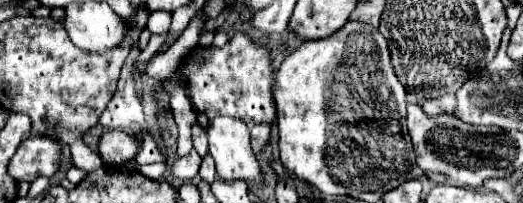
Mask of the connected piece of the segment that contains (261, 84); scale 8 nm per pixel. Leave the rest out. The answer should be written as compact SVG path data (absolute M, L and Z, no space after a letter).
M238 32L224 48L192 48L192 52L182 58L178 70L188 88L194 112L216 112L216 116L230 116L242 120L250 128L254 154L264 150L264 146L270 140L272 122L276 118L276 104L272 96L274 68L270 52L264 46L254 44L246 34Z

